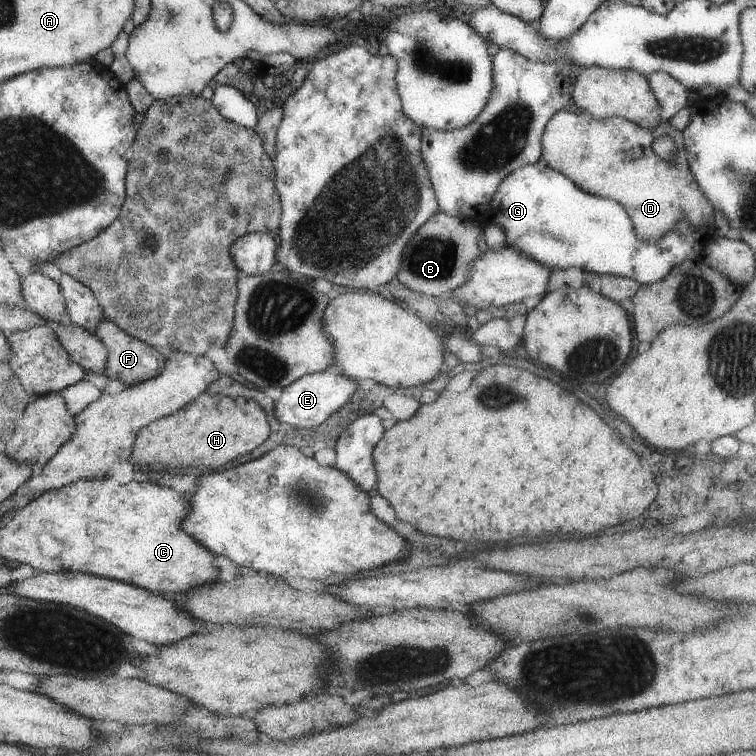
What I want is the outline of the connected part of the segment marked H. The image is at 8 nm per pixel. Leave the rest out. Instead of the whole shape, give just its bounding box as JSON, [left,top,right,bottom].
[128,391,269,472]

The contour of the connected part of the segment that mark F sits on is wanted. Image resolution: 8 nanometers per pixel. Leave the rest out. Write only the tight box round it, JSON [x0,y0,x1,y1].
[93,318,165,385]

